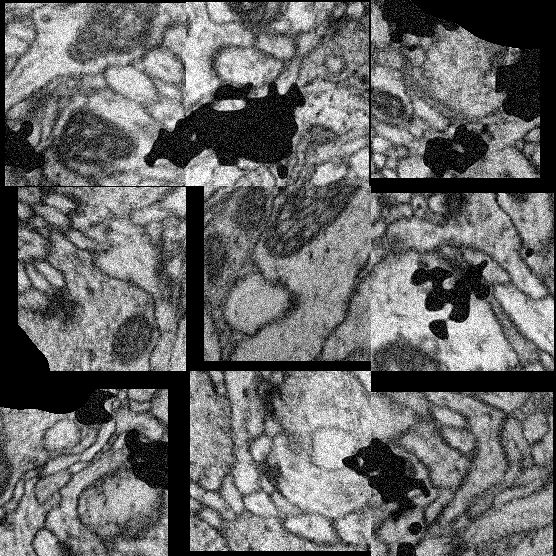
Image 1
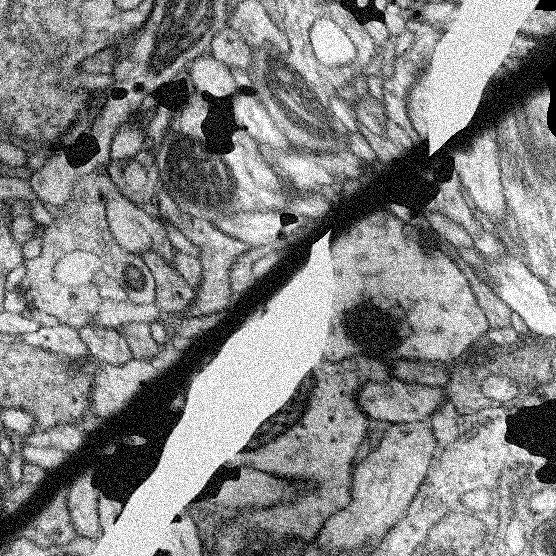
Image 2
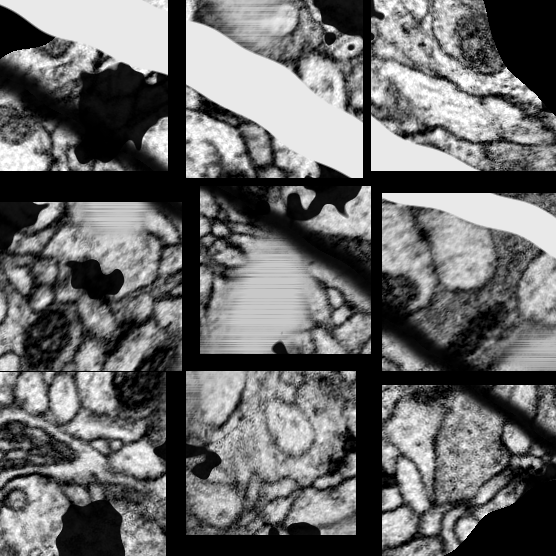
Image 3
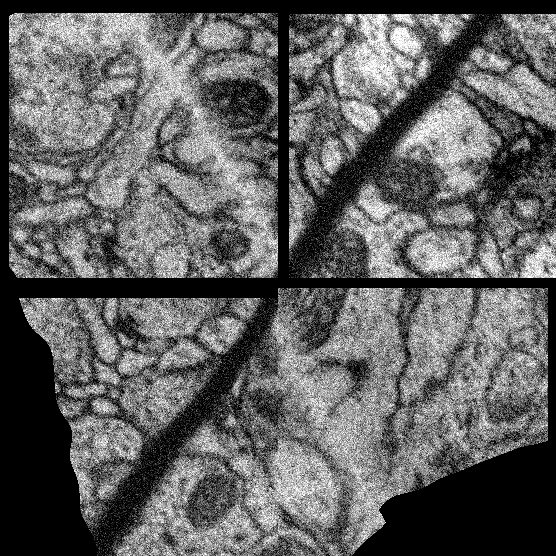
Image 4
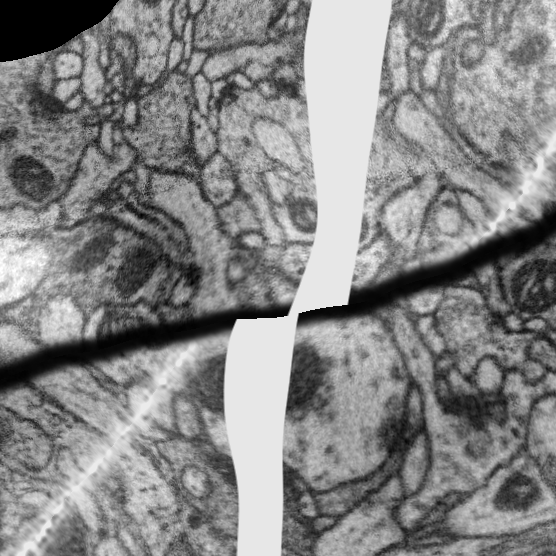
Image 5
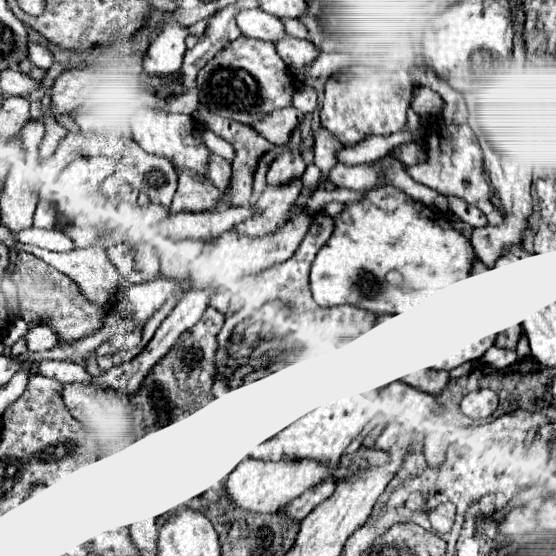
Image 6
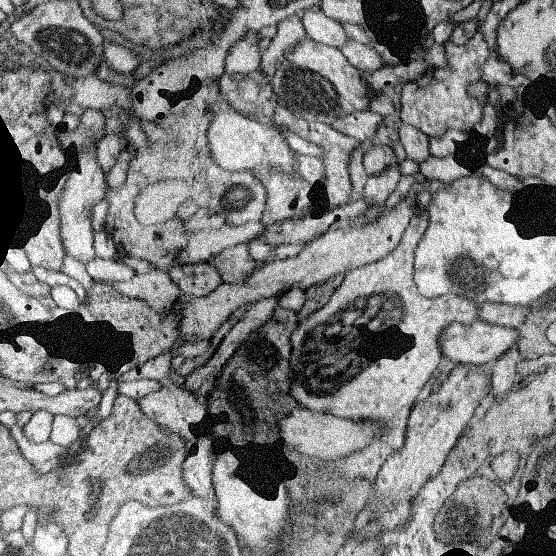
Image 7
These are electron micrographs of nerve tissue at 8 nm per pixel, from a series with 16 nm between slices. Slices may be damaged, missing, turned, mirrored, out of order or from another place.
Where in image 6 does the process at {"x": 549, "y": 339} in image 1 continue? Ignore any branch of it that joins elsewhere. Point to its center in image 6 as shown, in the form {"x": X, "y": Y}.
{"x": 554, "y": 344}

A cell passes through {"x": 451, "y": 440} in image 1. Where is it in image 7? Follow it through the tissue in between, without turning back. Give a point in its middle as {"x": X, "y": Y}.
{"x": 310, "y": 168}

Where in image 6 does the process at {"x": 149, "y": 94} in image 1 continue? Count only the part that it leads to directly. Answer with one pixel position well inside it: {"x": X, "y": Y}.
{"x": 256, "y": 24}

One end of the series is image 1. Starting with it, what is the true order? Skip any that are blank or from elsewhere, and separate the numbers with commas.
1, 4, 5, 2, 7, 3, 6

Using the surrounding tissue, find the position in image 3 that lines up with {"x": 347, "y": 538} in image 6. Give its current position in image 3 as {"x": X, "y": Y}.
{"x": 473, "y": 94}

